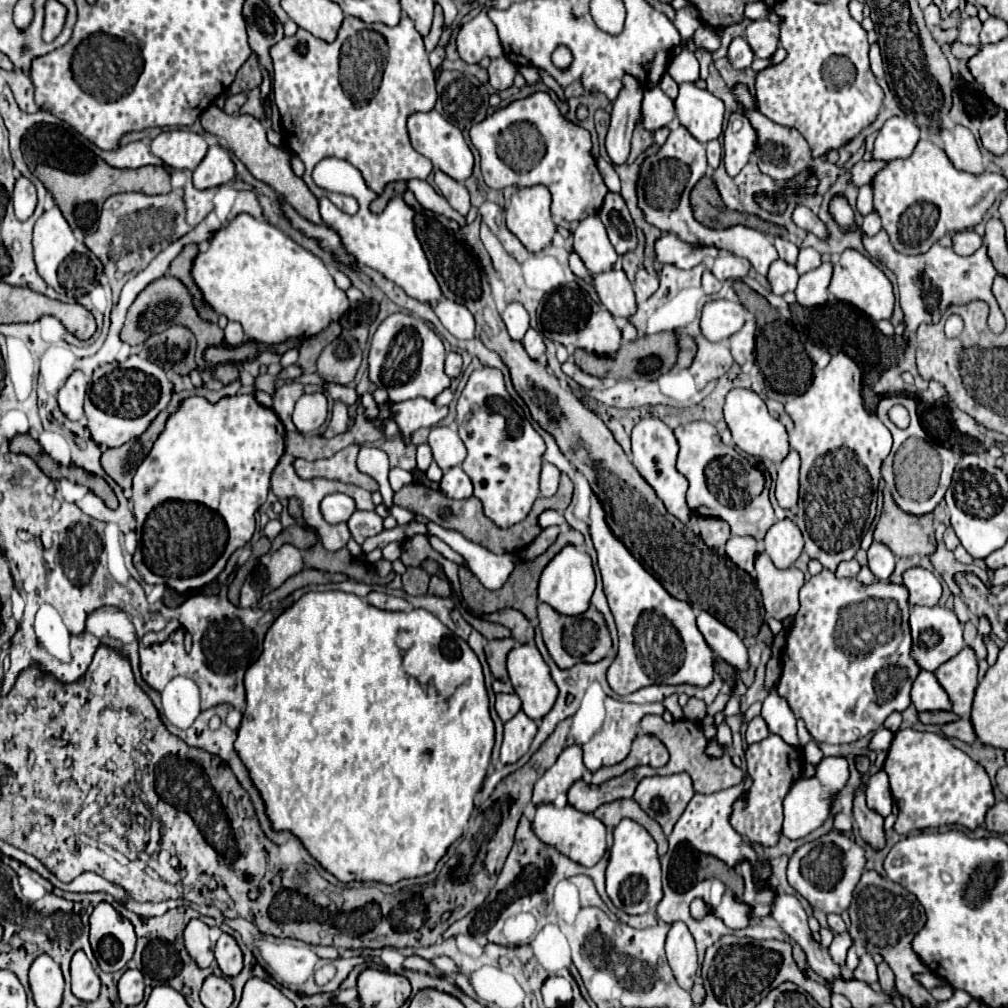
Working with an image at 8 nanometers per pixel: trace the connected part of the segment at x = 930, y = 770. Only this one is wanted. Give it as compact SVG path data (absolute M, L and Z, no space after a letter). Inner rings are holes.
M901 729L895 733L889 747L883 771L889 775L891 793L897 801L897 833L911 829L927 829L957 823L975 829L985 821L985 813L993 807L995 797L985 769L969 755L937 733Z

